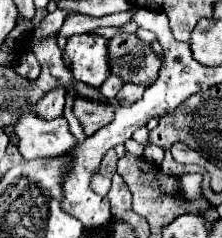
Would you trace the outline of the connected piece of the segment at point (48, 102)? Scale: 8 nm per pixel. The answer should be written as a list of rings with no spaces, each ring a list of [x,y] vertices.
[[[55,88],[35,104],[35,114],[39,114],[39,118],[43,120],[53,120],[63,114],[63,106],[65,106],[65,90]]]

